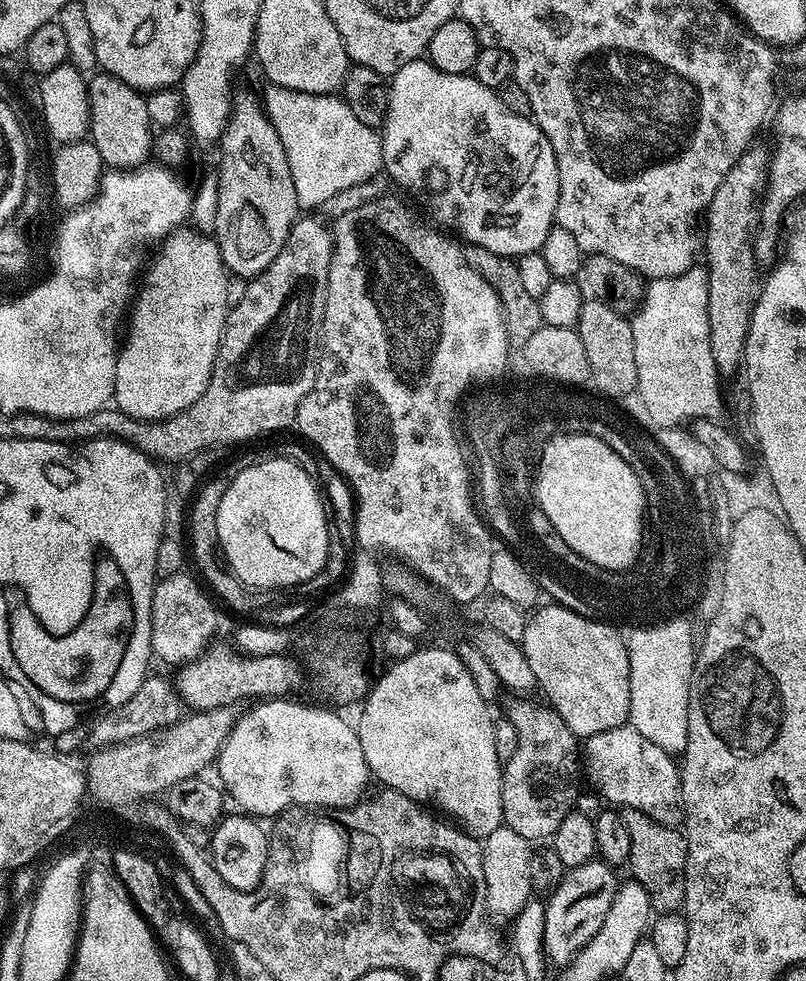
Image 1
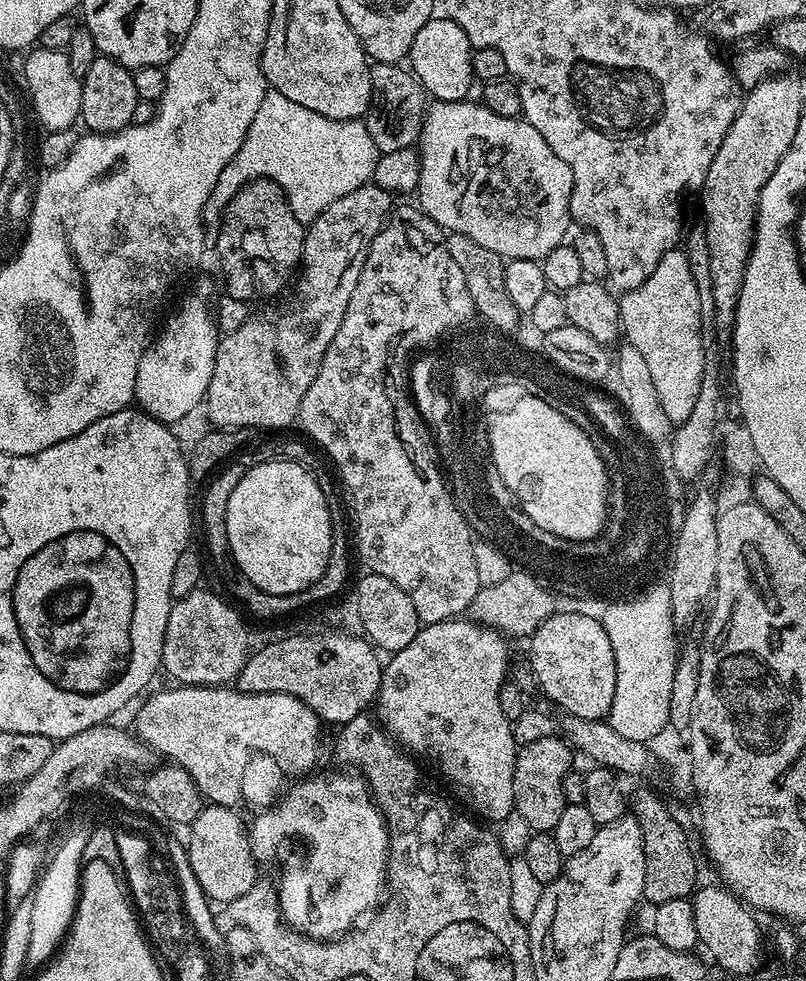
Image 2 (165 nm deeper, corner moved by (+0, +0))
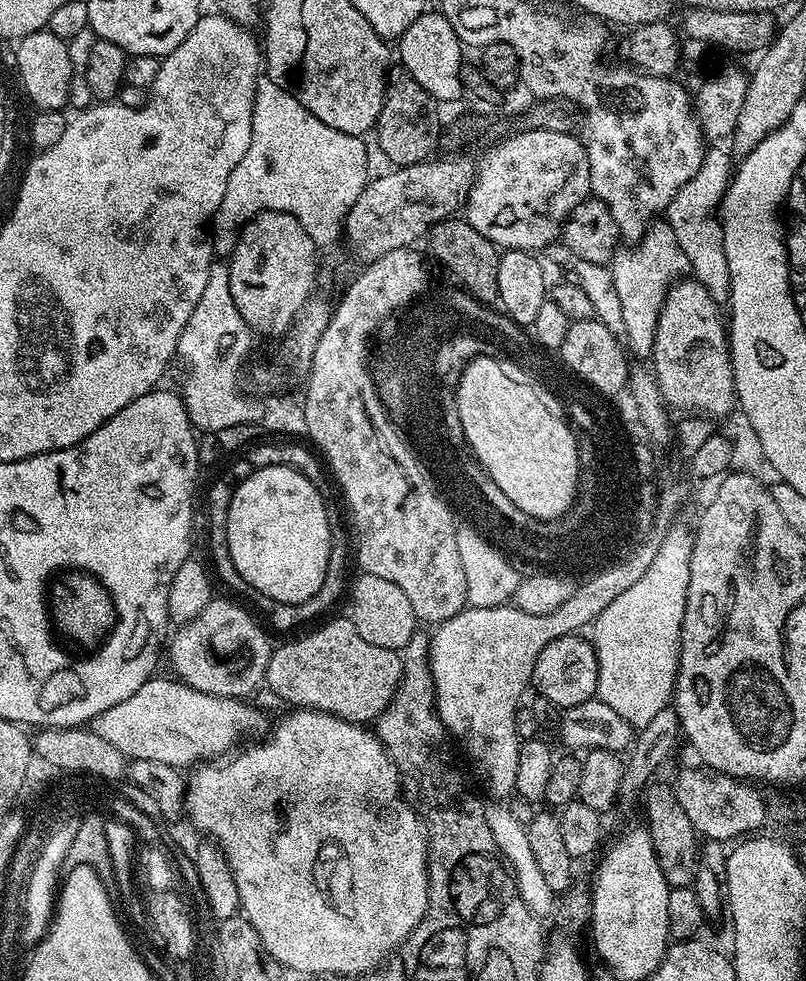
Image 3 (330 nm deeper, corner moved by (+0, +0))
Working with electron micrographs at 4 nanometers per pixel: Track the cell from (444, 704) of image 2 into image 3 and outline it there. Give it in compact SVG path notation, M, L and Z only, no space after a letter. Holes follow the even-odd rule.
M673 483L659 493L656 513L650 525L648 537L621 564L612 562L608 568L601 568L589 575L589 580L579 581L573 592L562 606L554 610L554 614L526 614L526 610L517 608L511 603L499 604L493 608L474 608L465 606L454 618L435 625L428 645L428 665L432 671L432 689L436 691L436 712L444 727L453 737L460 739L460 744L468 754L468 760L476 767L478 775L484 779L492 798L508 798L515 793L518 782L518 754L521 739L515 728L515 714L521 707L520 695L533 683L534 666L538 662L538 654L550 643L563 636L579 633L595 624L596 619L625 590L630 590L642 574L650 570L650 562L654 562L654 554L658 554L658 546L669 528L677 523L680 507L688 496L687 483Z

